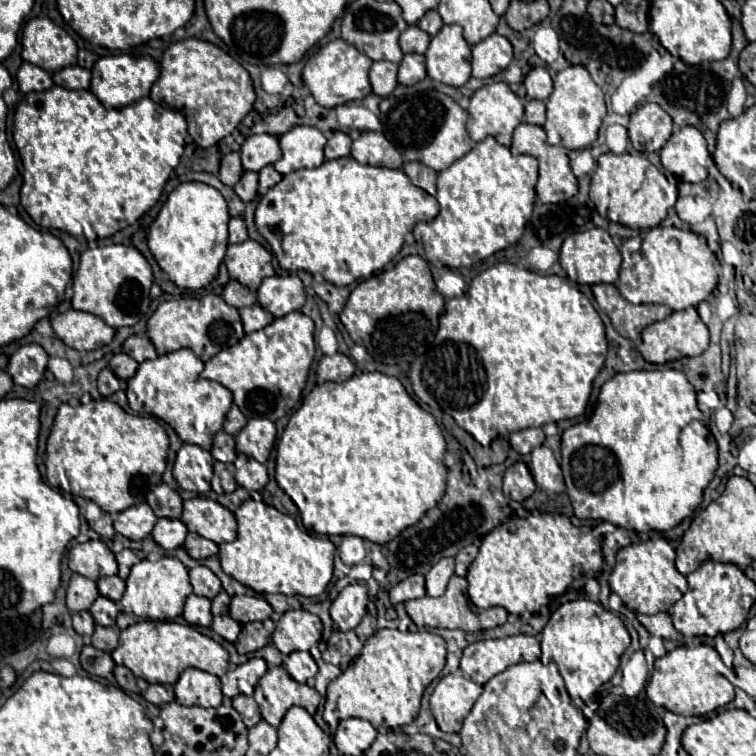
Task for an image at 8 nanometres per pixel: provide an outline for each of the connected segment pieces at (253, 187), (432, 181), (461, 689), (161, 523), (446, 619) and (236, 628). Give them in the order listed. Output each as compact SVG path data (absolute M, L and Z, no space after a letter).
M244 171L244 175L240 177L240 181L234 185L234 191L236 195L248 203L256 197L256 191L258 191L258 173L254 171Z
M414 161L414 163L408 163L408 165L404 167L404 173L410 177L410 181L412 181L416 187L428 191L430 195L436 195L436 177L438 177L438 173L436 173L434 169L426 167L424 163Z
M450 673L442 677L430 697L430 709L438 727L446 733L458 733L480 693L482 687L462 675Z
M158 519L158 523L152 529L154 541L166 551L182 547L186 533L188 529L180 519Z
M452 575L448 589L442 597L430 597L424 595L420 599L410 599L404 603L406 605L406 613L412 617L412 621L418 627L426 627L426 629L462 629L466 633L472 631L482 631L482 629L492 629L498 625L506 623L506 609L504 607L490 607L490 609L478 609L474 607L474 603L470 603L470 597L466 593L466 579Z
M224 613L224 615L216 615L216 617L214 617L212 629L214 629L214 633L218 633L222 639L234 643L236 637L238 637L238 633L240 633L240 623L234 621L228 613Z

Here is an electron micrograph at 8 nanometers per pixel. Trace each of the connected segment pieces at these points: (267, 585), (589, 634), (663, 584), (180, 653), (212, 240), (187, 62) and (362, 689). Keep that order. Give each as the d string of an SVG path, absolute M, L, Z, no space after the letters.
M248 499L236 511L238 537L232 543L220 545L220 563L226 575L256 593L284 593L284 595L320 595L332 579L336 547L328 539L312 537L302 531L296 521L262 501Z
M576 599L560 605L542 631L542 657L544 665L556 663L566 681L572 699L588 702L595 698L600 685L606 683L620 665L620 655L630 645L630 635L622 619L602 605L586 599Z
M664 537L628 545L616 553L616 565L610 575L610 589L630 611L644 615L670 611L670 607L688 591L686 577L674 567L674 557L676 553Z
M142 621L126 627L120 633L118 649L124 665L148 683L176 683L178 675L188 667L196 667L218 677L222 677L228 669L228 651L220 643L198 633L190 625L172 621Z
M186 181L168 195L148 229L148 247L174 285L180 289L202 289L216 277L228 247L228 219L224 197L206 183Z
M180 39L166 47L160 59L160 77L150 99L168 105L186 117L188 133L200 147L212 147L228 137L254 105L256 93L248 71L220 47L202 39Z
M380 629L376 631L370 639L366 639L358 659L350 663L350 669L342 671L340 677L336 677L328 685L328 695L326 695L326 707L324 707L324 719L328 723L332 721L342 721L348 717L360 717L366 719L374 726L378 725L380 717L388 727L400 727L408 725L414 721L418 709L420 709L420 699L424 689L440 675L446 663L446 643L440 635L430 633L430 631L418 631L418 633L402 633L398 629Z

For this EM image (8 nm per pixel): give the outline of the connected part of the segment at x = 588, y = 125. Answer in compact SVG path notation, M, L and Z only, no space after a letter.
M570 65L554 75L554 91L546 103L548 119L544 131L548 133L550 145L562 145L566 149L586 149L590 147L606 117L606 103L602 89L592 81L590 73L582 65Z

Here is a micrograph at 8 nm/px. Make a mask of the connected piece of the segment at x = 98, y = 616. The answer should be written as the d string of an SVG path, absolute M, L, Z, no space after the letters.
M98 597L92 607L90 607L90 613L94 617L94 621L98 625L104 625L104 627L110 627L116 623L116 615L120 613L120 607L118 603L106 599L106 597Z

